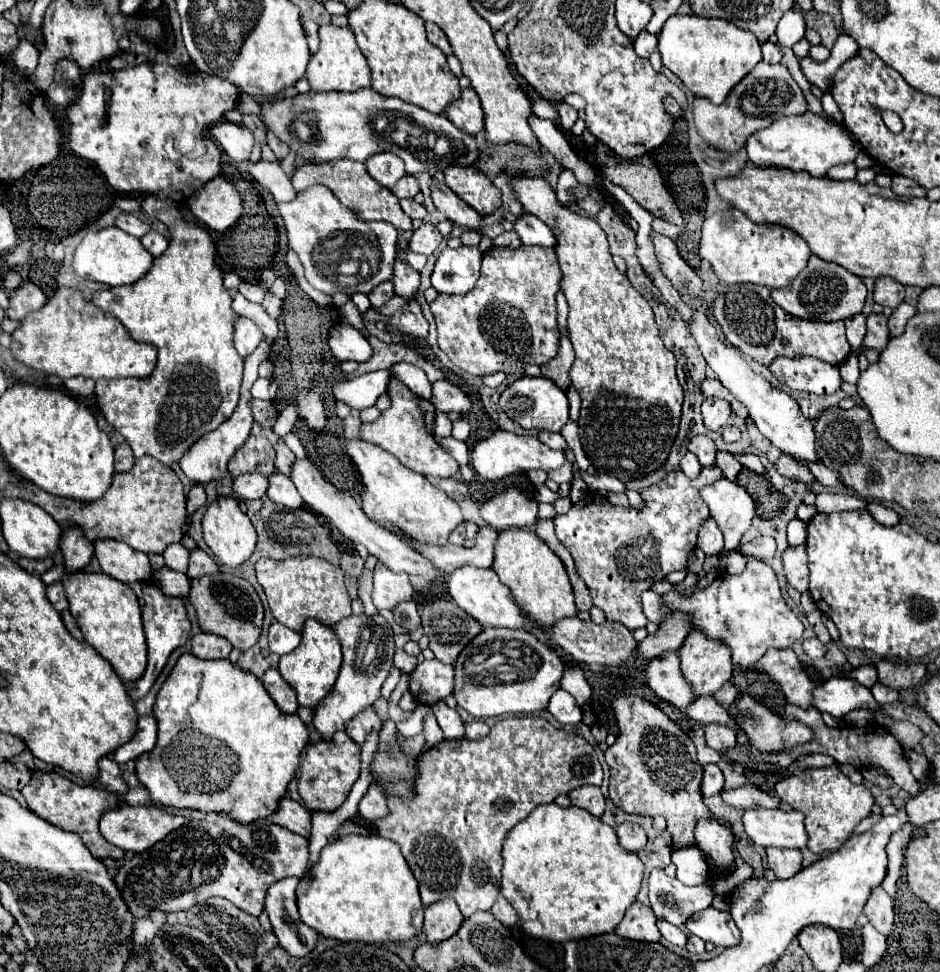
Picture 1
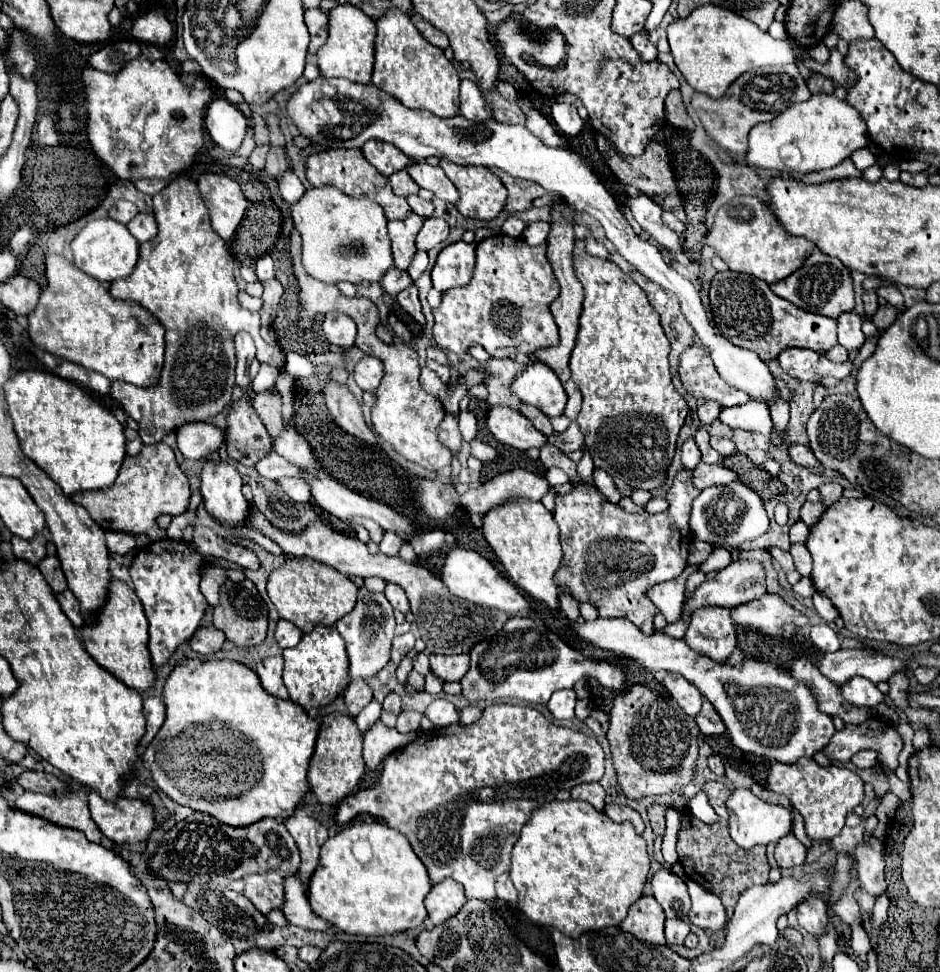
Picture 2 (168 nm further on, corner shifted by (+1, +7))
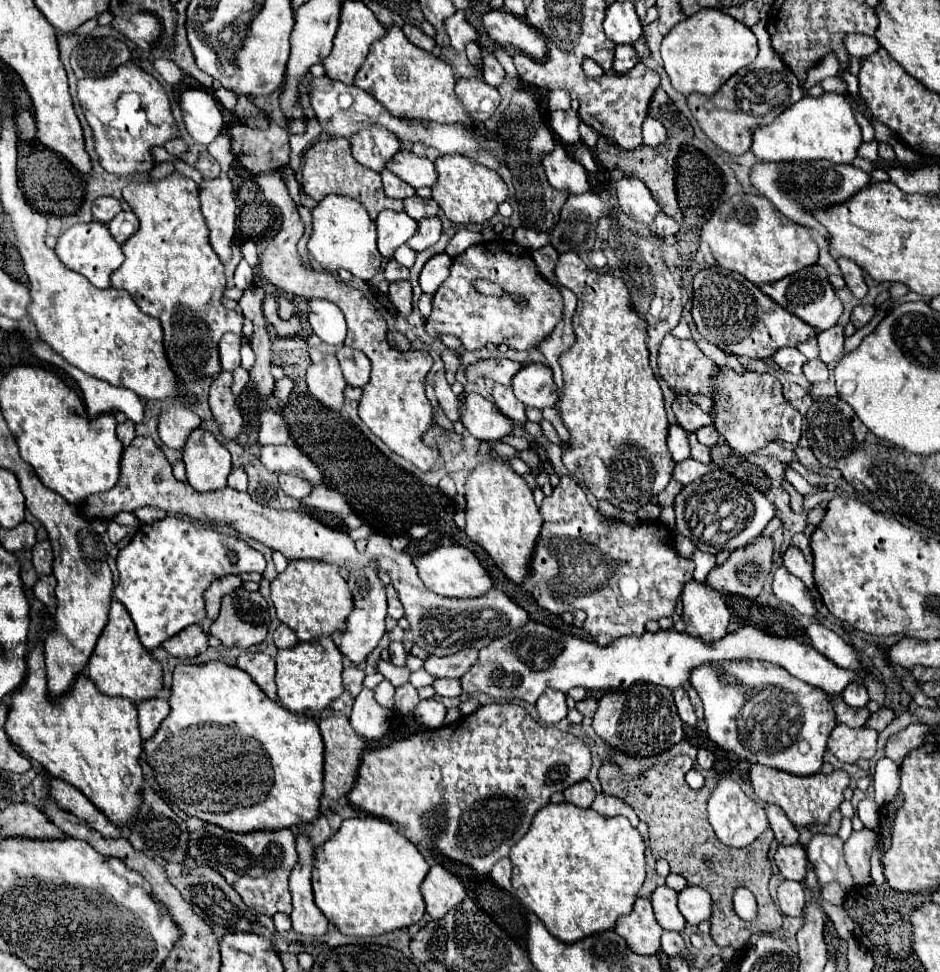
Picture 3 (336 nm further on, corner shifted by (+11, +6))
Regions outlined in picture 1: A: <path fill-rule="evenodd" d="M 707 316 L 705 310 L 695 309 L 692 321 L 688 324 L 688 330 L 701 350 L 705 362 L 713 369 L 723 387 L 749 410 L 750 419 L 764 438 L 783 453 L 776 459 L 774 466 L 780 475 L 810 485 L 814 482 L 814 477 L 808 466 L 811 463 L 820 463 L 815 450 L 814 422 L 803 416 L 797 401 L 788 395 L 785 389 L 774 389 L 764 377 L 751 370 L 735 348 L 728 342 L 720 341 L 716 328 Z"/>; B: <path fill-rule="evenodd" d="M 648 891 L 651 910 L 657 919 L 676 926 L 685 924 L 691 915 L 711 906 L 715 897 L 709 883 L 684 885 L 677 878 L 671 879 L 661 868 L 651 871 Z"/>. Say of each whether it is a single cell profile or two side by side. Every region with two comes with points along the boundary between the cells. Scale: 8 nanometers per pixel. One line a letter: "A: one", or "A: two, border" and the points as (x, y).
A: two, border (783, 454), (788, 454), (807, 467)
B: one

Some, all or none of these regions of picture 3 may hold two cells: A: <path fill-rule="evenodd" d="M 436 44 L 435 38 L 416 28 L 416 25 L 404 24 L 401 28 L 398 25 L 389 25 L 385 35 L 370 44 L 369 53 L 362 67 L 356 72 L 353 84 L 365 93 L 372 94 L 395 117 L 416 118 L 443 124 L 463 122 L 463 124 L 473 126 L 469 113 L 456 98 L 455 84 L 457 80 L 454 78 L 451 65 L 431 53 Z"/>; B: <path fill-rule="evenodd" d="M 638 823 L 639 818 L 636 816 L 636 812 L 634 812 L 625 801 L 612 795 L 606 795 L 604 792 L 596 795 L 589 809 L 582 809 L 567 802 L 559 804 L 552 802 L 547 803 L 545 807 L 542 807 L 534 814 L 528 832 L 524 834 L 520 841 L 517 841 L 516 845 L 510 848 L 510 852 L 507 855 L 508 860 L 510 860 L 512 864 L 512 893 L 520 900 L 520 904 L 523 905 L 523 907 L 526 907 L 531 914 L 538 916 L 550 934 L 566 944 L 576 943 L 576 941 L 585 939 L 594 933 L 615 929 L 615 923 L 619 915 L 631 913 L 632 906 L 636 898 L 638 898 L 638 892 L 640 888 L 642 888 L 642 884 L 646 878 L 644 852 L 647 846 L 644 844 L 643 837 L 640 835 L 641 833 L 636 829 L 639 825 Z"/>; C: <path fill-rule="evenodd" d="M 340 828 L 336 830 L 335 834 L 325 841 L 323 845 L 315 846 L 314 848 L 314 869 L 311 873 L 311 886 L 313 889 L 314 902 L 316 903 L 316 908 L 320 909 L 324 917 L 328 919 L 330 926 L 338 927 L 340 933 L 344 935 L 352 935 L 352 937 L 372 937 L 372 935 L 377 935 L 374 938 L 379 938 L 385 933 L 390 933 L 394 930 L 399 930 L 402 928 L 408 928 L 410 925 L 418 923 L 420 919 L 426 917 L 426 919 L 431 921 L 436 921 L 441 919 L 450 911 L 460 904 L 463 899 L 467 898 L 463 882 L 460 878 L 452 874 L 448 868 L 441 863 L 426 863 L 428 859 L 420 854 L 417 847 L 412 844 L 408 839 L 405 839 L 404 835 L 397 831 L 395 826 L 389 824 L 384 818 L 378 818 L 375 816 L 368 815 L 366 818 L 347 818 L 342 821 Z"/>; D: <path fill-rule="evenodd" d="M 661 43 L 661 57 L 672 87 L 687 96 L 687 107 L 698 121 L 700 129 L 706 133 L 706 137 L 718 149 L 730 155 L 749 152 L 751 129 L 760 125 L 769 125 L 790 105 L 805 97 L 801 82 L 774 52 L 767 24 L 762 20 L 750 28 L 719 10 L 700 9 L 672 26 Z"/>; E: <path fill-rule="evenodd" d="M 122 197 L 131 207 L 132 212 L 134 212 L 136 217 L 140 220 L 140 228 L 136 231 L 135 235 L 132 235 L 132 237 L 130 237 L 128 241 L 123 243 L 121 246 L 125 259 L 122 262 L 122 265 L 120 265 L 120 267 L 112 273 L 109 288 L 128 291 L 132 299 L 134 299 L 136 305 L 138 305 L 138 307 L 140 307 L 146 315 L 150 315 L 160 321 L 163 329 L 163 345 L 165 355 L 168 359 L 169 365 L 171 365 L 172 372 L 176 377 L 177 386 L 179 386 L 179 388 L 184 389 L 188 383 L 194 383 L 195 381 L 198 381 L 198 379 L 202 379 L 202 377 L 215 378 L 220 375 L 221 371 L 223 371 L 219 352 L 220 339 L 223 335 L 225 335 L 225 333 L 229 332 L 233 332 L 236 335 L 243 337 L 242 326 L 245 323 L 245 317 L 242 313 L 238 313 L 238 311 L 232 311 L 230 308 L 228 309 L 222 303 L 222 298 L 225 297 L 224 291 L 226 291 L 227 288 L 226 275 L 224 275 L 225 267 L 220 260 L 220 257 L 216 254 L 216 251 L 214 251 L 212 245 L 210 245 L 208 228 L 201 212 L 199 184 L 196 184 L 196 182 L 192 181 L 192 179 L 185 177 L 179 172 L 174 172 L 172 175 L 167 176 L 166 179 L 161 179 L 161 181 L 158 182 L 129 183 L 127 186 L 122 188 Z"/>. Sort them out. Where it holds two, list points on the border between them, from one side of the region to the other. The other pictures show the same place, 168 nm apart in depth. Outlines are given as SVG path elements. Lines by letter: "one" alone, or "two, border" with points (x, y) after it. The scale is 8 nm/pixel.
A: two, border (401, 28), (401, 31), (409, 40), (430, 52)
B: two, border (590, 808), (604, 816), (613, 817), (621, 815), (635, 828)
C: two, border (430, 864), (419, 887), (419, 893), (424, 903), (425, 916)
D: two, border (752, 28), (758, 47), (755, 59), (740, 68), (711, 95), (691, 93), (687, 96)
E: one

